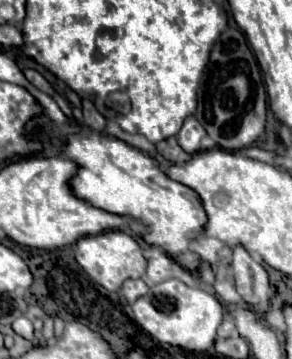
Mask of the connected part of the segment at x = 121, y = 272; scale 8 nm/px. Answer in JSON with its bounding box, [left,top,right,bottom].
[76,230,146,292]

